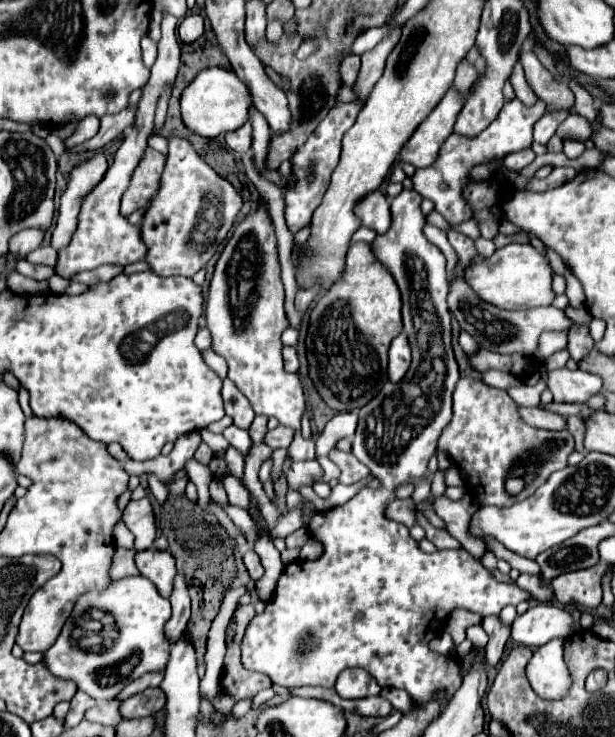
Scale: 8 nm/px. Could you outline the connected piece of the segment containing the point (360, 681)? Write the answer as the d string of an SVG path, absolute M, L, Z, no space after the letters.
M349 669L349 671L341 673L341 679L337 679L335 691L343 699L367 699L367 697L379 695L381 687L367 671Z

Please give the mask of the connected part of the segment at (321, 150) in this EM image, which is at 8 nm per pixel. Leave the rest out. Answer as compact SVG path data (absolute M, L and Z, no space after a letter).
M337 103L333 107L333 111L329 111L329 115L317 125L317 129L309 135L307 143L301 145L293 157L291 157L291 163L293 163L293 173L297 175L297 187L295 187L295 197L293 197L293 189L287 189L285 191L285 219L287 219L287 225L293 233L297 233L303 225L307 225L311 221L311 215L313 211L317 209L317 205L321 203L325 191L327 191L327 185L329 185L329 179L331 179L331 173L333 169L337 167L337 161L339 161L339 153L341 153L341 139L345 135L345 131L355 123L355 117L359 113L359 105L357 103Z

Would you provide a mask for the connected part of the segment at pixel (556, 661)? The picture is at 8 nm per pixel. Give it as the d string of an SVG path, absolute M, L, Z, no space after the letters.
M551 639L533 651L527 677L535 693L545 699L561 699L565 695L571 679L563 661L563 639Z

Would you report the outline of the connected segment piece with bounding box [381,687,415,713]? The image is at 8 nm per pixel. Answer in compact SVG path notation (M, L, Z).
M387 687L387 689L381 691L381 697L385 697L393 705L393 709L399 709L401 713L407 713L407 711L411 711L415 707L415 703L413 703L413 699L409 697L407 691Z

